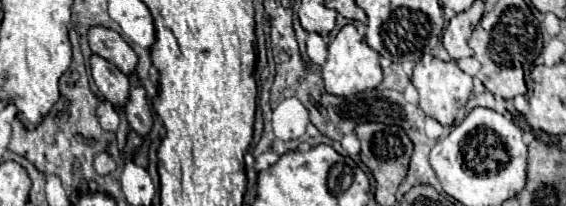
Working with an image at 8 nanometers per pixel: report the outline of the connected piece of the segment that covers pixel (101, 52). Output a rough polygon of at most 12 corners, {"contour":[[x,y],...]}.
{"contour":[[94,26],[92,52],[122,74],[136,72],[138,56],[118,32]]}

